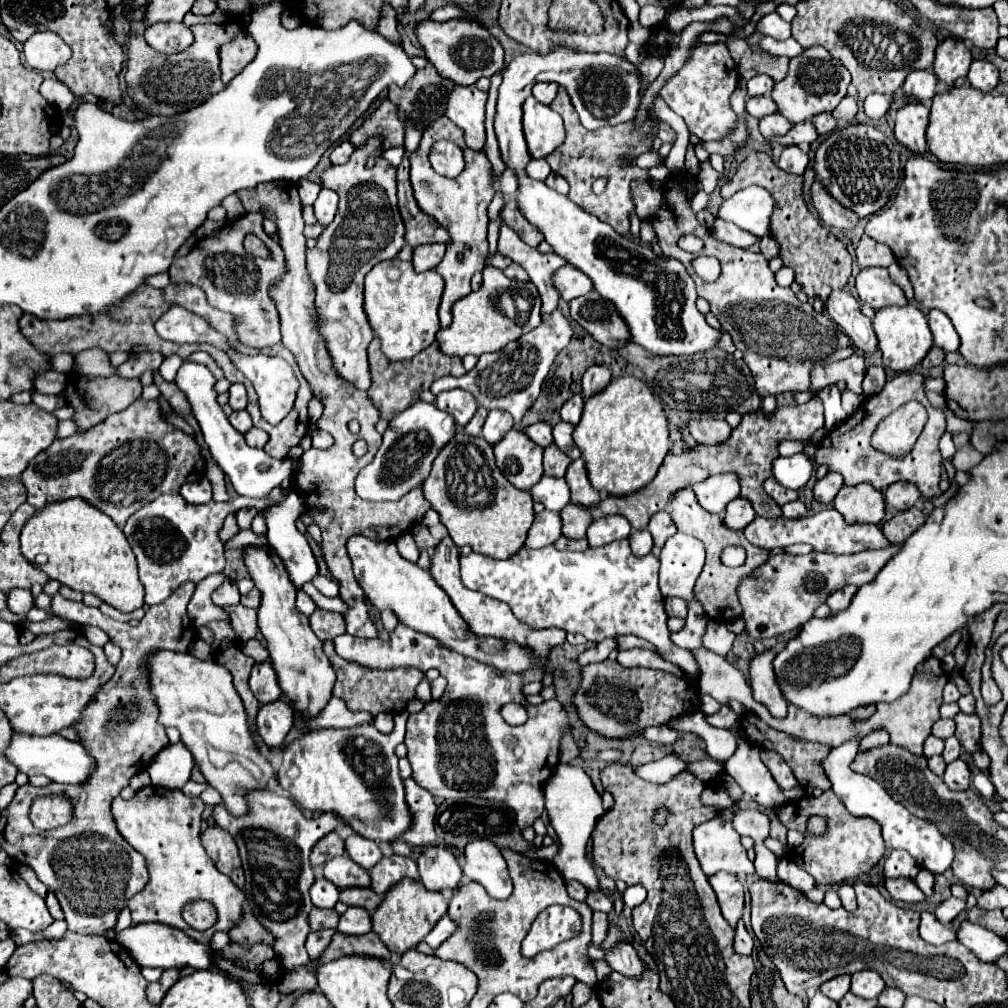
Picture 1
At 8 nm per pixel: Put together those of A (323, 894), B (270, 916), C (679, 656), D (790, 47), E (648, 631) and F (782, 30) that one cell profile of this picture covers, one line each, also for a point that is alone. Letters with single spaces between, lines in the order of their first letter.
A
B
C E
D
F

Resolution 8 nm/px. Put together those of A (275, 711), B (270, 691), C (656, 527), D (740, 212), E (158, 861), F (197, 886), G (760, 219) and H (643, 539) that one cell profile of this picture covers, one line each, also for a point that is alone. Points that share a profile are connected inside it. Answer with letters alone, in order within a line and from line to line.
A
B
C
D G
E F
H

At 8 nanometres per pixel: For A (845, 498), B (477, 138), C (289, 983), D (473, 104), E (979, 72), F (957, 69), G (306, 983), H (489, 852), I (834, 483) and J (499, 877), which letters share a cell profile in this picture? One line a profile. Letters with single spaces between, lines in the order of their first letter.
A
B D
C G
E
F
H J
I

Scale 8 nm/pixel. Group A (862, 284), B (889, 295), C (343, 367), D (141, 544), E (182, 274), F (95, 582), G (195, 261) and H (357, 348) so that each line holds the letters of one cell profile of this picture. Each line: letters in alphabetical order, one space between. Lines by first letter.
A B
C H
D
E G
F

